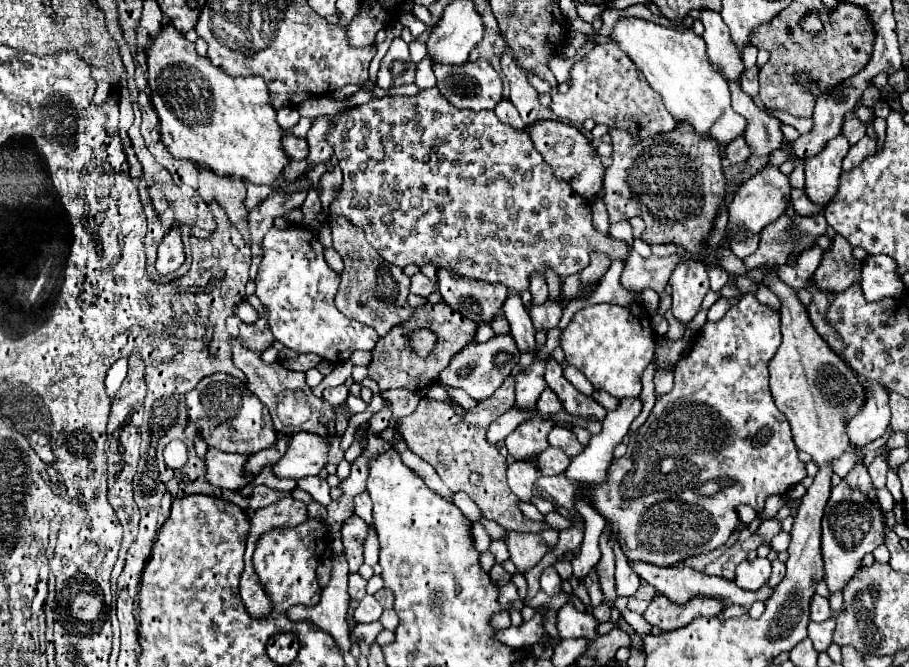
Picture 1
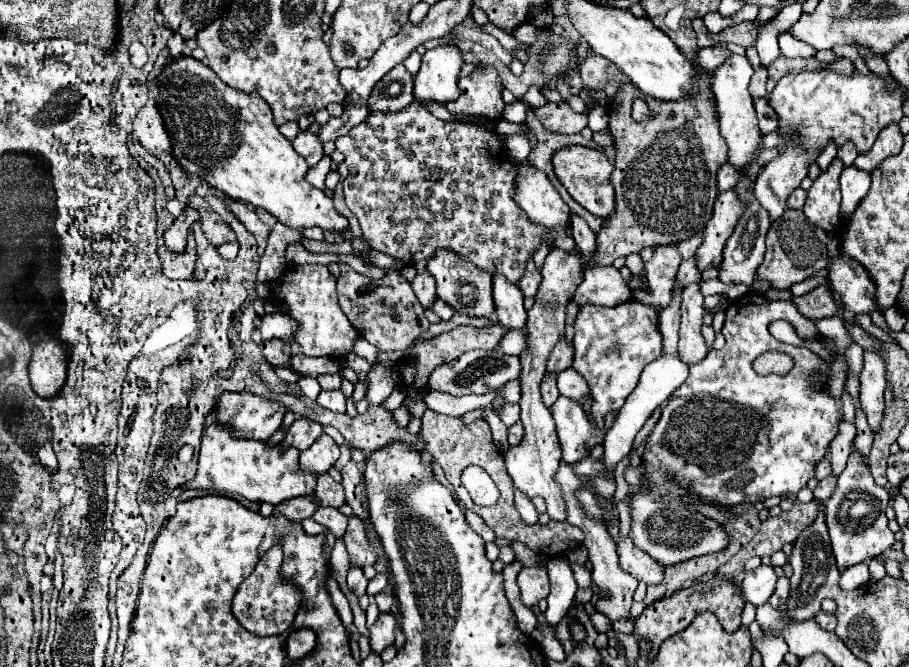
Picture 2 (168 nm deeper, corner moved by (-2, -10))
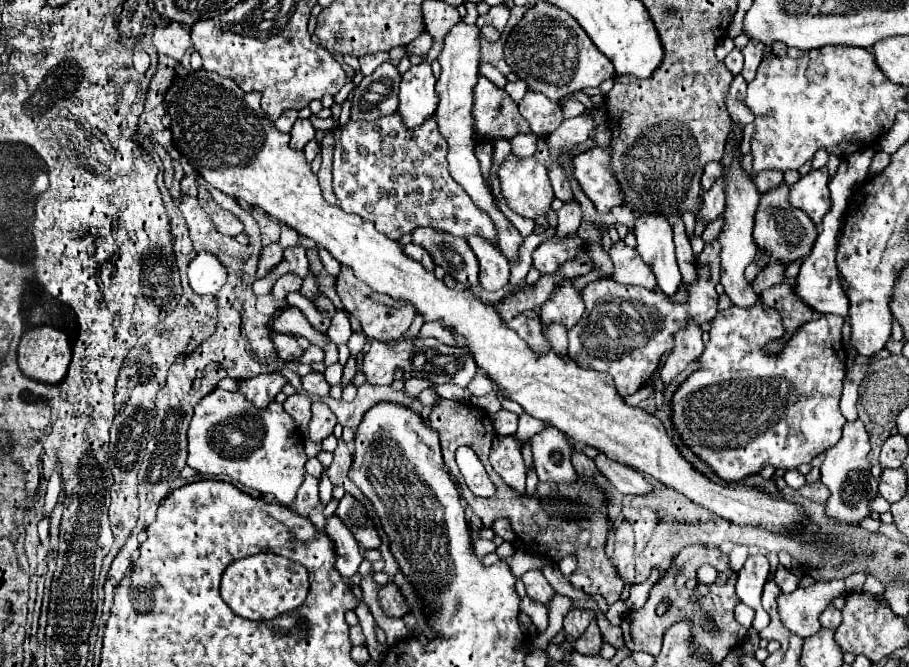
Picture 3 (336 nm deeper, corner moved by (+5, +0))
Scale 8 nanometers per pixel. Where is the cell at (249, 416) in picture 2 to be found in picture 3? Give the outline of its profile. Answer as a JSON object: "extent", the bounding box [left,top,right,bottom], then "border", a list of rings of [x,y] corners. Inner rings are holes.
{"extent":[237,374,285,408],"border":[[[261,374],[251,380],[239,382],[237,392],[245,396],[245,400],[253,402],[255,408],[265,408],[275,400],[275,396],[285,386],[285,378],[281,374]]]}

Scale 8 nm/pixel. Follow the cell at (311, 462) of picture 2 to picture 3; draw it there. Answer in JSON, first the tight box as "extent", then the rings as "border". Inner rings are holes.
{"extent":[305,402,337,444],"border":[[[313,402],[311,412],[313,412],[313,418],[309,422],[305,438],[315,442],[315,444],[321,444],[327,436],[333,434],[333,428],[335,428],[337,420],[335,420],[333,412],[323,402]]]}

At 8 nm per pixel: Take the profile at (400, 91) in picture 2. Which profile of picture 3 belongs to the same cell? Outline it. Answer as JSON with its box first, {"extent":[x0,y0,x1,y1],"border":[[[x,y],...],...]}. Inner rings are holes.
{"extent":[351,62,401,120],"border":[[[383,62],[377,70],[361,80],[353,90],[351,118],[353,120],[375,120],[383,114],[397,110],[397,84],[401,74],[391,62]]]}

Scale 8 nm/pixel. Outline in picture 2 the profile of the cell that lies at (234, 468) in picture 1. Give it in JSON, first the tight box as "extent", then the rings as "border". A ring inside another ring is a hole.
{"extent":[190,424,316,506],"border":[[[210,424],[200,440],[200,454],[198,454],[198,472],[190,488],[208,488],[218,494],[242,494],[248,500],[268,502],[278,506],[286,500],[308,496],[316,488],[316,474],[310,470],[300,468],[300,450],[298,448],[284,448],[282,444],[268,444],[268,440],[252,440],[252,438],[238,438],[232,434],[228,424]],[[282,452],[282,454],[280,454]],[[272,460],[272,472],[268,474],[268,462]]]}

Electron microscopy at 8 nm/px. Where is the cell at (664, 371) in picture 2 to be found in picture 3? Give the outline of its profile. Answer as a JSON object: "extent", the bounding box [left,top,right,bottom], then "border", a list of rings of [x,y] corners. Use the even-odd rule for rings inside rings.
{"extent":[635,212,683,296],"border":[[[639,212],[635,220],[635,236],[637,252],[655,272],[657,286],[665,294],[673,296],[683,284],[683,276],[677,266],[673,230],[669,222],[657,214]]]}

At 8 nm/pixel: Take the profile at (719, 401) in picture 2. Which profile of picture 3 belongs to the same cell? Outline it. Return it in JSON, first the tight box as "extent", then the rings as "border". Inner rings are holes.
{"extent":[671,300,847,482],"border":[[[759,300],[753,308],[731,306],[719,310],[711,320],[711,340],[697,358],[699,370],[691,374],[671,398],[671,424],[677,436],[681,436],[681,442],[725,482],[741,482],[767,466],[793,470],[801,464],[809,464],[817,454],[835,446],[847,422],[839,410],[847,360],[841,342],[841,324],[843,318],[835,314],[809,320],[809,324],[793,332],[779,358],[769,358],[763,354],[763,346],[773,338],[785,336],[781,316],[773,312],[773,308],[765,308]]]}

